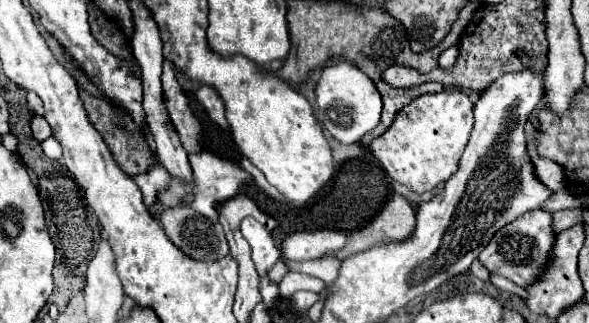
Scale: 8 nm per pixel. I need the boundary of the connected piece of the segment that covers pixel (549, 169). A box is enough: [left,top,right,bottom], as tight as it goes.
[533,157,565,193]

